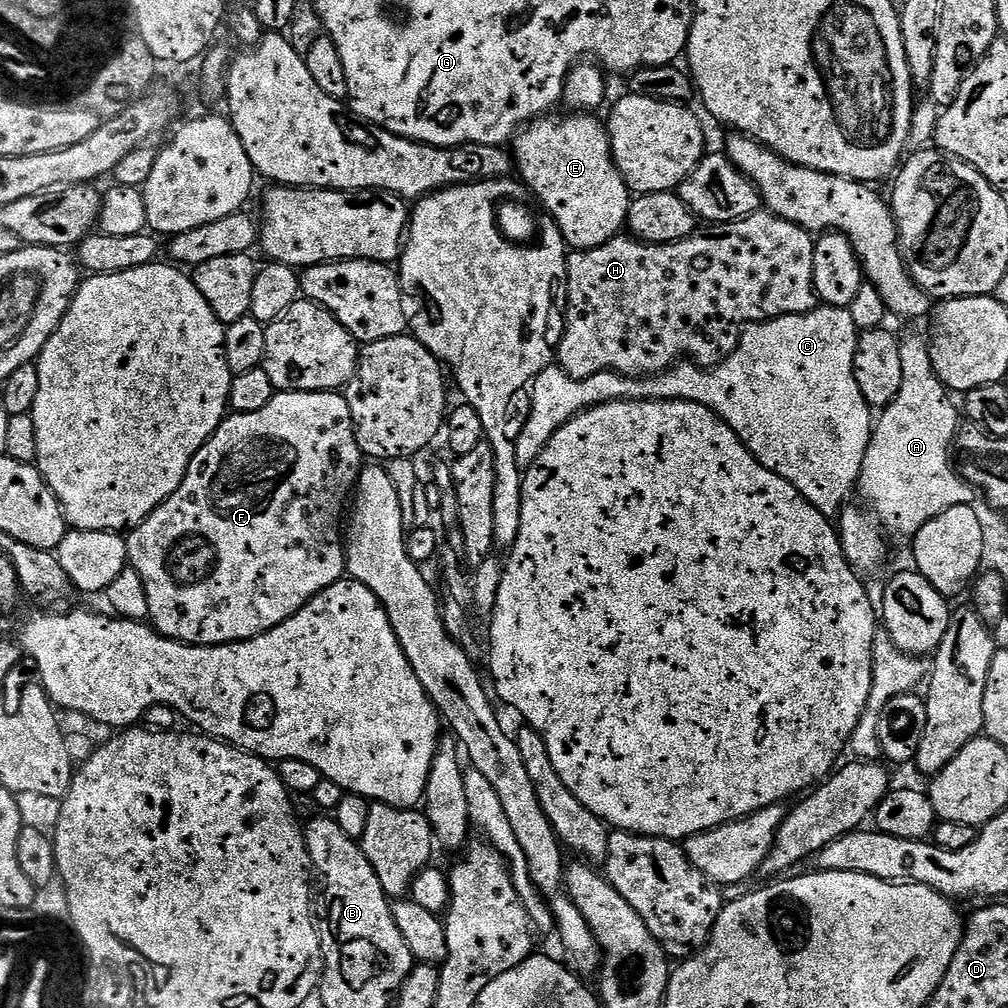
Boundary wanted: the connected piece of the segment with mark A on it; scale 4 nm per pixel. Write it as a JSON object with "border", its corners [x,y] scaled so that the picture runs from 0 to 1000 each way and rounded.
{"border":[[[916,332],[896,334],[893,337],[893,350],[895,387],[891,387],[887,399],[883,399],[868,418],[863,442],[855,458],[851,492],[853,488],[854,494],[858,496],[856,499],[863,505],[864,511],[882,529],[885,527],[889,532],[904,534],[911,530],[911,526],[915,526],[915,522],[919,522],[919,518],[923,518],[923,514],[935,510],[935,506],[942,506],[942,502],[964,500],[970,489],[964,481],[953,474],[946,459],[946,438],[953,424],[951,421],[954,413],[949,402],[948,405],[944,402],[945,394],[940,385],[928,370],[922,349],[922,338]]]}

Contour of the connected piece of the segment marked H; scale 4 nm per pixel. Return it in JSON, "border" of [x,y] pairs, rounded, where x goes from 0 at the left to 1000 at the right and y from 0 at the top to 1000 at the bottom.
{"border":[[[755,208],[746,214],[738,214],[723,222],[709,223],[706,230],[691,229],[679,238],[668,242],[638,242],[636,238],[623,232],[616,232],[607,238],[602,238],[592,246],[576,246],[563,251],[562,260],[562,305],[559,307],[560,320],[555,330],[556,341],[551,342],[550,353],[554,364],[565,371],[570,377],[580,377],[594,369],[612,369],[618,373],[638,375],[652,373],[653,370],[666,365],[675,358],[683,358],[694,365],[711,365],[716,358],[724,355],[734,338],[734,331],[743,321],[753,321],[755,317],[767,317],[773,313],[800,312],[812,305],[812,297],[808,284],[808,248],[810,238],[807,231],[800,229],[788,220],[780,220],[780,216]]]}

